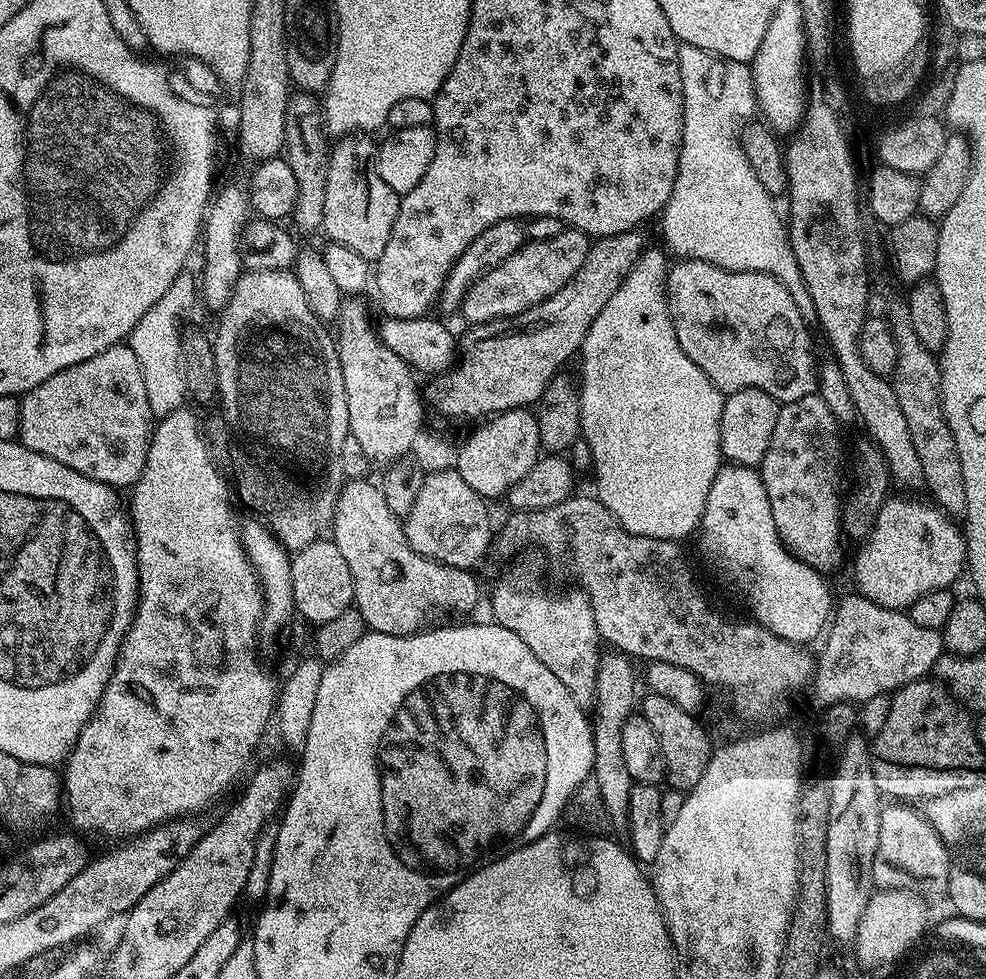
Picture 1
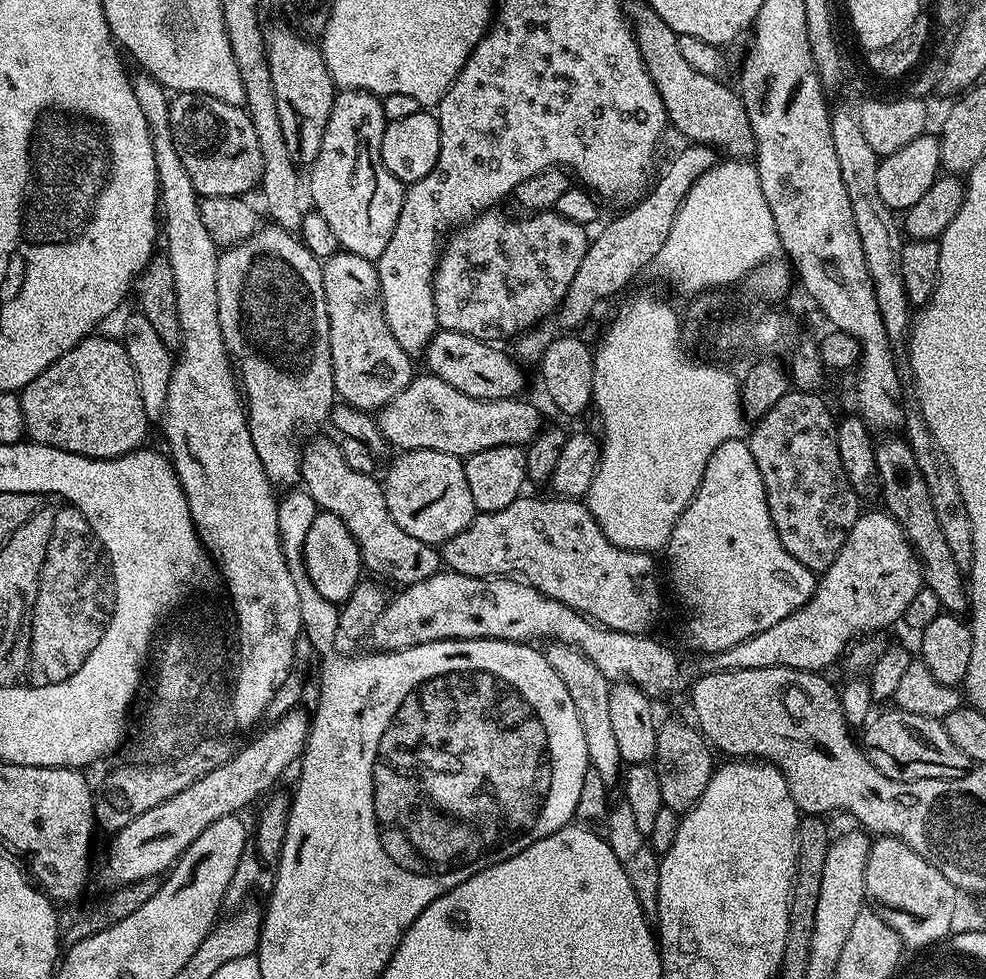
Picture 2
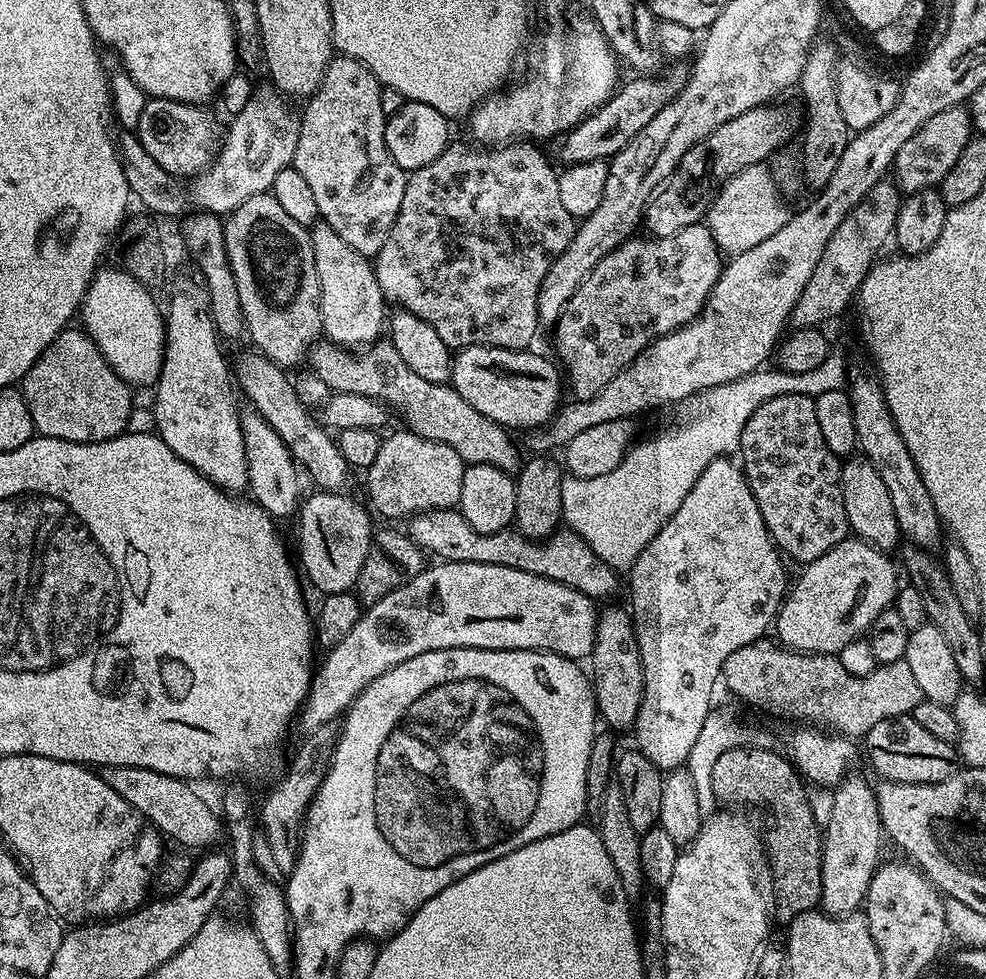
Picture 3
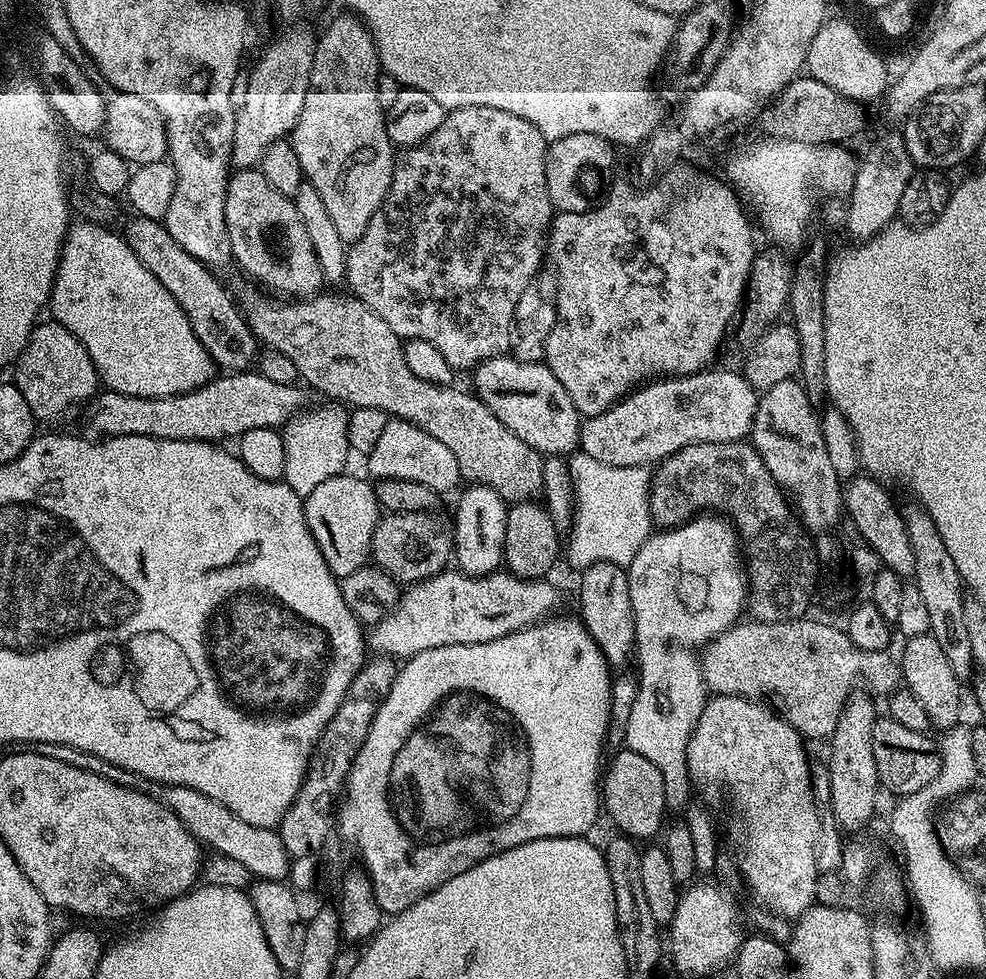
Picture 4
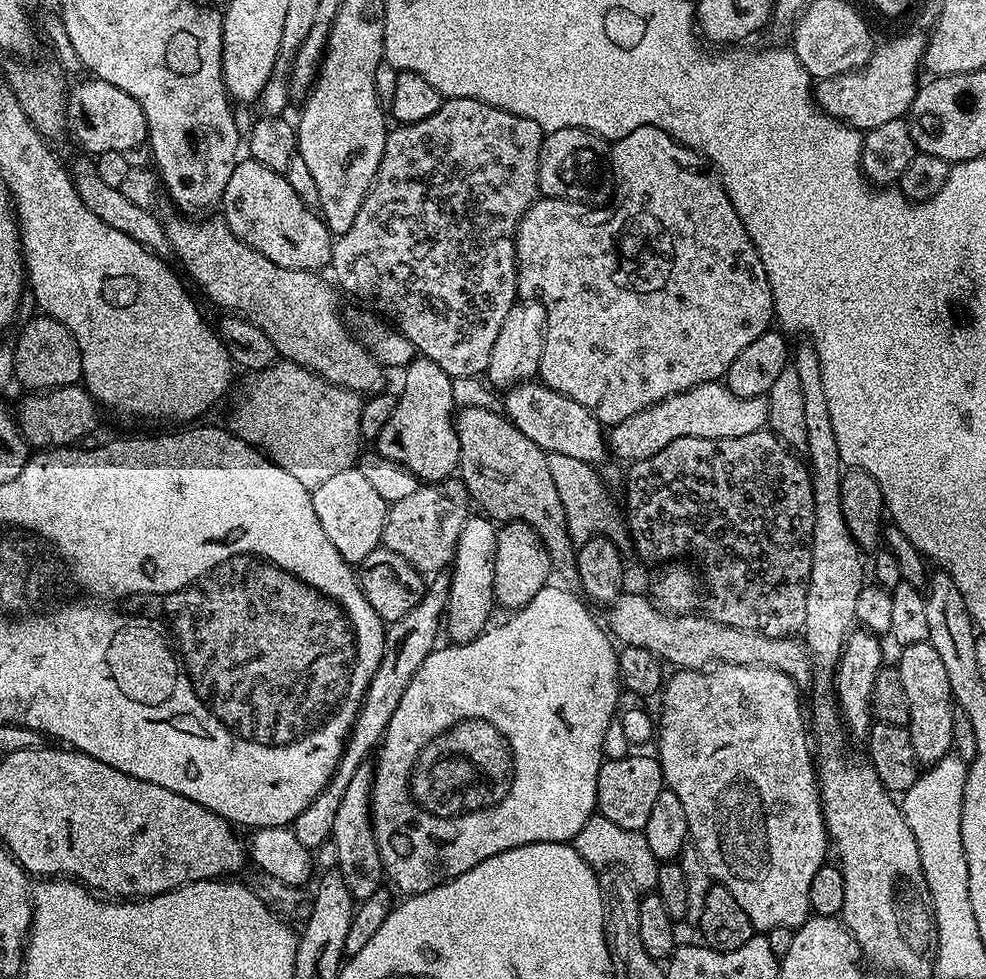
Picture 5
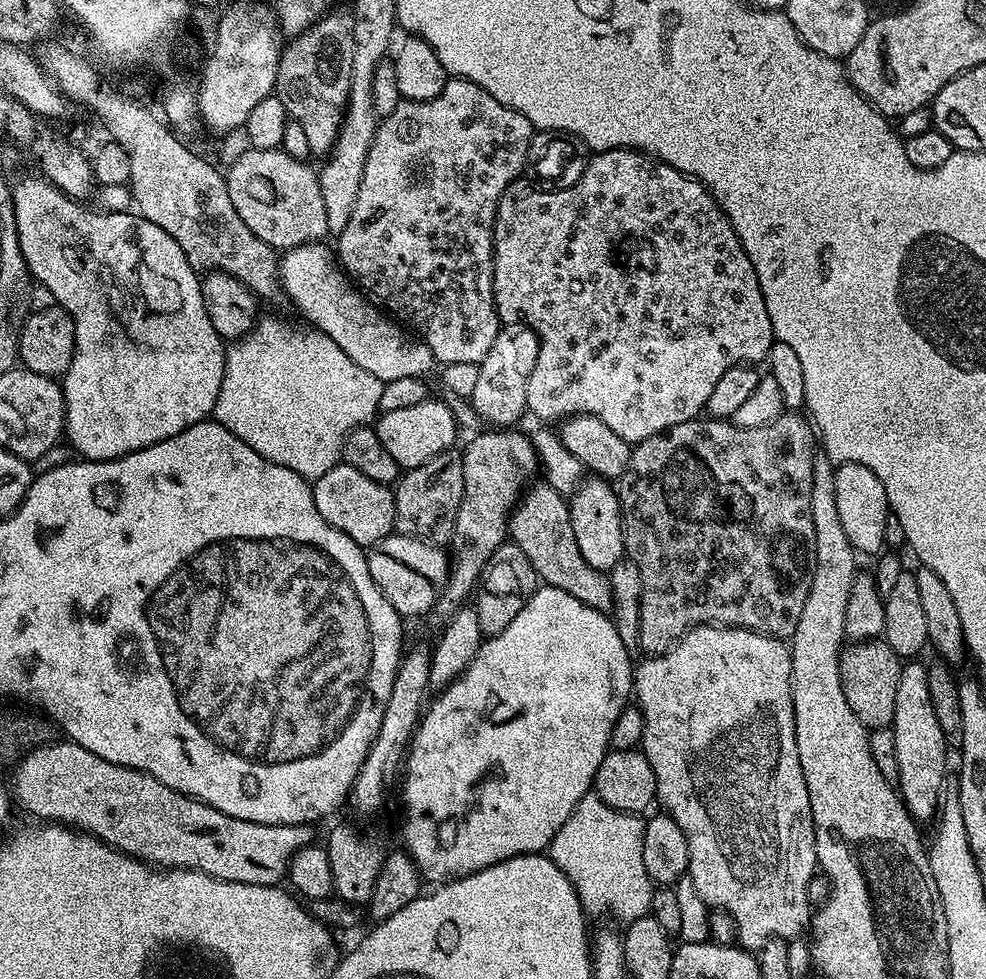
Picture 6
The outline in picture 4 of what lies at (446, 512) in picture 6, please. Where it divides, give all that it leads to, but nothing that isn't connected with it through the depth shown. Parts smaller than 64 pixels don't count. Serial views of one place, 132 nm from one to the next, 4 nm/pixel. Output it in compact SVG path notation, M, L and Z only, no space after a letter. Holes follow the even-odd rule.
M392 510L381 515L372 539L371 559L375 567L382 569L386 575L404 586L419 584L421 580L428 580L431 576L445 571L454 556L454 532L449 521L447 524L442 517L435 516L434 513L432 510Z

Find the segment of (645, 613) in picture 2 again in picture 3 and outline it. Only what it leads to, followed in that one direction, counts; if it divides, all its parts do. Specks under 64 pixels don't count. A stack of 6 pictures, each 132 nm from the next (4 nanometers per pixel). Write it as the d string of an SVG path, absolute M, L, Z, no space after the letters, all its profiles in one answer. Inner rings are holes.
M455 507L433 508L407 517L406 535L423 548L425 553L432 552L441 561L482 562L483 564L501 564L554 582L562 582L574 590L584 593L593 602L604 602L607 596L616 592L617 569L607 568L590 550L588 543L571 530L557 530L551 536L539 541L528 540L515 530L505 530L494 534L475 532L466 522L464 515Z

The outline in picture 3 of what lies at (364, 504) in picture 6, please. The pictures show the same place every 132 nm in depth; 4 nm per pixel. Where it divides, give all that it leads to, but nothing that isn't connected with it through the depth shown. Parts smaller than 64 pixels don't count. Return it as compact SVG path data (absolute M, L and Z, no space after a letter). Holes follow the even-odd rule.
M313 491L313 496L303 501L298 509L300 520L300 560L303 575L320 591L352 592L356 579L362 574L366 554L372 549L374 527L368 517L369 509L359 504L343 491ZM368 511L368 512L367 512ZM304 567L304 568L303 568ZM305 572L305 573L304 573Z

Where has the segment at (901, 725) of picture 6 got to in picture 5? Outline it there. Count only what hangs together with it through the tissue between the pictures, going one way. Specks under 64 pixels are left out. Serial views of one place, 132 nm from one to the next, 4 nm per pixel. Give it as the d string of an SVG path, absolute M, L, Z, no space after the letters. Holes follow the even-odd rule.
M927 640L903 645L899 651L898 667L902 678L902 690L906 690L908 703L906 727L910 734L910 742L914 742L914 754L921 765L931 766L953 751L954 701L950 681L938 650L934 650L934 646Z

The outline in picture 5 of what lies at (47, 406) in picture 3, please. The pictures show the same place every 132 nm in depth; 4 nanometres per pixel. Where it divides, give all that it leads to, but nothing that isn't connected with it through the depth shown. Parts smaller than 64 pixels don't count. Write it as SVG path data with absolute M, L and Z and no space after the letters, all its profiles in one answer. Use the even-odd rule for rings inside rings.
M36 314L32 321L17 334L12 344L14 354L14 380L25 384L28 390L61 388L67 384L80 384L82 380L82 354L70 330L53 316Z

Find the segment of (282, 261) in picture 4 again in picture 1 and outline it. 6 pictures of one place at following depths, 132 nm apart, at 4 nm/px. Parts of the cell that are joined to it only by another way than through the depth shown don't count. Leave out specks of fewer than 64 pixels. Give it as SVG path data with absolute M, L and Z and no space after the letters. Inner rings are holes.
M283 268L274 269L258 269L256 271L245 271L238 278L236 285L232 290L232 296L226 302L226 306L219 309L218 316L220 316L220 325L216 328L216 336L211 341L213 348L214 362L216 363L217 370L217 386L219 388L218 403L224 407L224 416L228 419L228 424L232 427L232 432L236 435L236 440L240 443L240 496L253 508L255 515L259 517L263 523L267 524L268 529L273 532L276 539L289 550L299 550L310 546L314 541L321 539L329 531L332 523L332 515L336 509L336 494L342 483L342 473L340 471L340 455L342 454L342 442L346 442L346 438L349 436L348 431L348 411L346 410L346 386L342 382L342 366L340 365L340 349L337 348L333 333L328 333L326 329L325 321L316 316L314 310L311 309L310 302L307 301L306 293L302 290L302 286L299 284L299 280L296 277L296 273L292 270L285 270Z

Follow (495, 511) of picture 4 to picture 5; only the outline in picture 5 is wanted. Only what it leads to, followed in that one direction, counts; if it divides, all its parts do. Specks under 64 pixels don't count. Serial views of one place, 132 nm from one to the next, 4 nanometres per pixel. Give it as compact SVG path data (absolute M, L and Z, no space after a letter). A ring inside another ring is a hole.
M469 515L462 526L456 543L456 553L450 565L448 581L448 610L446 636L453 644L468 644L489 627L488 615L494 609L494 554L496 553L496 529L487 515Z

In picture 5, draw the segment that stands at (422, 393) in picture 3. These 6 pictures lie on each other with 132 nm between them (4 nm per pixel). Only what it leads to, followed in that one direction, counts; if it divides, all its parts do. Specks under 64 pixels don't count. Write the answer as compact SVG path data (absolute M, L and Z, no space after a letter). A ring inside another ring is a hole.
M177 217L174 220L166 220L164 224L168 245L173 253L177 252L180 255L180 260L189 274L200 283L201 288L214 303L221 304L224 310L239 314L254 326L261 328L266 338L274 342L277 353L283 359L301 364L303 368L318 373L323 380L361 394L375 394L385 387L385 369L360 343L346 320L340 317L340 304L336 301L337 289L320 277L323 275L315 271L294 270L278 266L278 262L270 262L270 258L258 254L258 250L254 250L245 240L232 233L230 226L221 217ZM461 407L454 423L460 447L458 476L468 487L469 497L475 503L477 500L493 521L521 520L529 524L542 538L553 569L557 573L575 573L576 552L567 532L562 501L547 466L549 453L534 446L534 442L499 411Z

